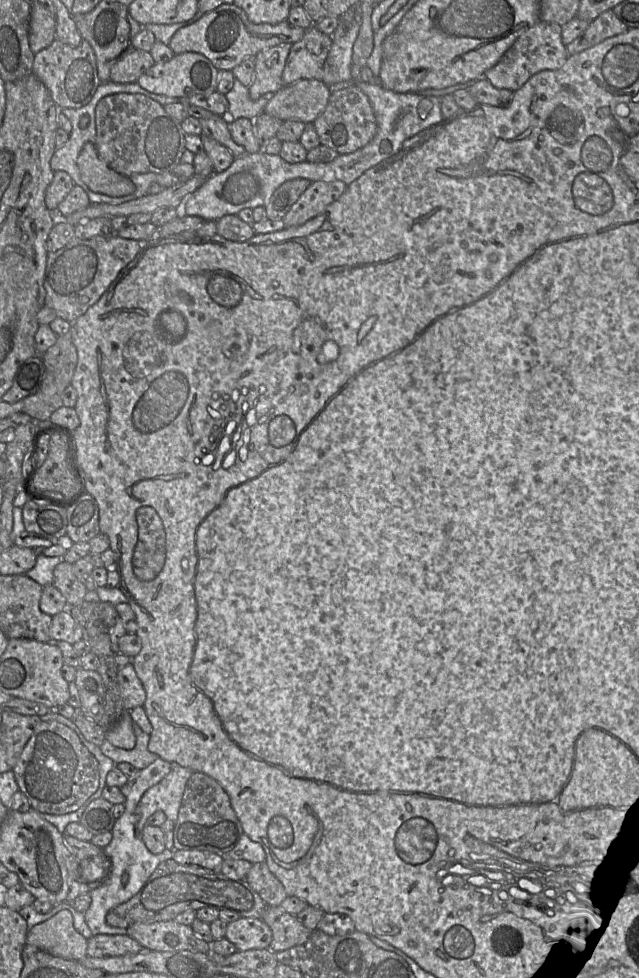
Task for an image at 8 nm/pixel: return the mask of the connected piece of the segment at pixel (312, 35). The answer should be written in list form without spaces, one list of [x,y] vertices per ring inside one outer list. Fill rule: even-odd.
[[[315,24],[306,29],[303,38],[292,44],[290,53],[286,59],[282,73],[284,86],[293,84],[301,79],[321,80],[321,69],[323,69],[332,43],[332,36],[321,32]]]

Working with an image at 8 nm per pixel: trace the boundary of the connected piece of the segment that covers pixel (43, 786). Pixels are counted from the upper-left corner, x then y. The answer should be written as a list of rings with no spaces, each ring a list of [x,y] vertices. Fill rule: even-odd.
[[[41,721],[14,766],[18,790],[39,813],[62,815],[78,810],[99,785],[99,763],[78,735],[57,721]]]

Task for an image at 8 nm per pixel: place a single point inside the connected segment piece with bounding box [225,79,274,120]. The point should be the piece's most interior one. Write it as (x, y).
(240, 105)

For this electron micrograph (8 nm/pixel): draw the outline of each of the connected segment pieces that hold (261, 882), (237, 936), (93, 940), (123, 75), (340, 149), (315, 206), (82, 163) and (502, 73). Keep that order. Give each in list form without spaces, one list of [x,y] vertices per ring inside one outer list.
[[[265,861],[252,864],[246,881],[267,906],[279,906],[288,896],[283,884],[269,870]]]
[[[240,917],[228,923],[225,937],[238,951],[269,948],[272,930],[261,918]]]
[[[97,934],[91,936],[87,941],[87,956],[90,957],[136,954],[142,949],[142,945],[128,934]]]
[[[133,49],[116,62],[110,71],[110,81],[134,83],[155,64],[150,52]]]
[[[356,85],[334,91],[323,113],[313,125],[320,143],[337,151],[340,155],[357,151],[367,145],[377,132],[377,122],[367,95]]]
[[[341,180],[313,181],[284,216],[285,228],[300,226],[321,214],[346,187]]]
[[[93,143],[84,144],[77,158],[77,166],[81,179],[95,193],[119,197],[135,191],[129,177],[115,172],[100,159]]]
[[[538,21],[522,32],[496,65],[484,77],[498,89],[518,90],[534,74],[560,68],[567,60],[566,46],[561,38],[562,28],[554,22]]]

